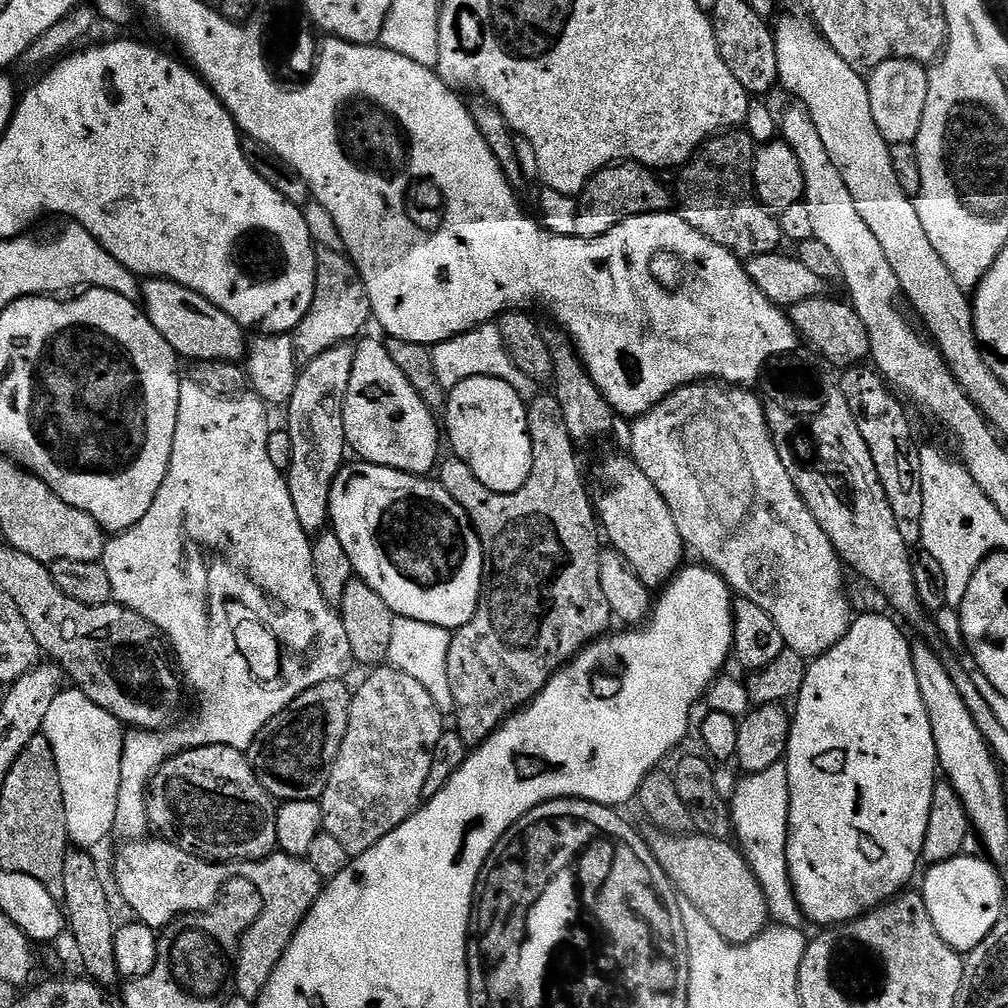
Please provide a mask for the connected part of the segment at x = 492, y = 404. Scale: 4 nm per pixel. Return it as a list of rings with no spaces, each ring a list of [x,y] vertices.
[[[479,376],[478,378],[466,378],[466,382],[458,382],[458,386],[454,386],[446,396],[446,411],[443,413],[443,423],[446,425],[446,440],[452,443],[451,451],[462,462],[466,462],[470,466],[470,470],[474,470],[474,474],[478,478],[478,482],[482,482],[482,486],[486,486],[495,492],[517,492],[523,484],[530,478],[532,473],[532,433],[528,431],[528,404],[514,390],[514,386],[510,386],[506,382],[502,382],[498,378],[490,378],[489,376]]]

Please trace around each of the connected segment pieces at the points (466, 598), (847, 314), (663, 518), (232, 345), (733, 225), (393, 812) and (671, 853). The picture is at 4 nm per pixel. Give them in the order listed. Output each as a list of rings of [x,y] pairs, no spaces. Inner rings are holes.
[[[355,463],[340,469],[330,494],[328,515],[331,531],[336,533],[338,542],[342,542],[342,550],[350,554],[353,573],[364,580],[370,590],[378,590],[382,602],[386,602],[396,616],[430,622],[430,626],[449,630],[466,626],[466,622],[474,618],[474,610],[478,610],[484,585],[484,551],[462,506],[458,506],[435,479],[412,476],[409,472],[377,464]]]
[[[824,296],[810,298],[806,302],[798,302],[790,309],[792,325],[796,327],[799,339],[804,340],[817,352],[817,357],[827,363],[836,365],[841,370],[860,366],[871,357],[870,334],[866,334],[866,326],[862,318],[858,318],[851,303],[840,300],[828,300]]]
[[[628,454],[602,457],[593,466],[592,476],[590,472],[590,484],[595,489],[594,507],[607,543],[630,562],[650,590],[663,589],[680,571],[686,557],[684,539],[678,534],[678,525],[674,523],[674,514],[670,514],[670,506],[666,506],[666,498],[658,494],[654,482],[642,474]]]
[[[148,278],[142,284],[142,307],[144,313],[150,318],[154,330],[170,342],[170,346],[176,351],[177,357],[188,359],[188,362],[201,362],[205,360],[231,360],[239,361],[246,352],[245,329],[230,314],[226,314],[218,306],[209,302],[207,296],[198,294],[186,286],[182,286],[173,280],[162,280],[159,278]]]
[[[725,130],[696,149],[692,159],[679,169],[676,188],[674,184],[679,216],[690,222],[698,234],[706,234],[710,242],[726,246],[726,250],[741,258],[775,252],[784,240],[779,219],[756,196],[754,162],[757,147],[747,131]]]
[[[380,666],[375,670],[367,673],[368,677],[357,687],[352,693],[352,705],[350,706],[350,722],[346,726],[346,738],[342,738],[342,746],[338,750],[338,758],[332,764],[332,769],[328,775],[328,785],[322,795],[320,795],[320,809],[324,815],[324,831],[334,834],[334,838],[348,851],[349,857],[360,856],[366,850],[370,850],[370,846],[374,846],[378,842],[382,842],[382,838],[386,838],[386,834],[390,834],[394,830],[398,830],[398,826],[402,826],[402,822],[409,820],[416,809],[420,807],[424,800],[424,787],[426,786],[426,777],[430,775],[430,762],[434,754],[434,745],[438,742],[438,738],[446,731],[445,713],[438,710],[438,706],[434,706],[434,698],[430,698],[430,694],[426,690],[426,686],[422,686],[422,682],[418,682],[414,678],[410,678],[410,674],[402,674],[402,670],[391,666]]]
[[[655,826],[642,832],[658,866],[672,879],[677,891],[695,908],[702,910],[706,922],[731,944],[749,944],[769,927],[768,899],[743,852],[728,840],[715,840],[699,834],[673,834]]]

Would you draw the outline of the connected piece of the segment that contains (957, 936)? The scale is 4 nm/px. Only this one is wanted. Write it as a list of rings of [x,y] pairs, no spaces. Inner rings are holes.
[[[961,854],[955,856],[953,860],[931,865],[924,876],[924,888],[922,887],[926,910],[930,910],[930,922],[934,922],[934,930],[942,934],[942,942],[946,942],[946,946],[961,954],[973,952],[992,933],[994,926],[1005,915],[1004,880],[996,869],[999,867],[991,859],[979,860],[976,856],[968,855]]]

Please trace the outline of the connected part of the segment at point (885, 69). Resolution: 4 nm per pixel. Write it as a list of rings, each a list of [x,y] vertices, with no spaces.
[[[887,60],[882,66],[872,69],[867,77],[870,94],[870,114],[874,114],[874,126],[878,126],[878,134],[889,146],[898,143],[915,144],[918,130],[922,126],[922,110],[926,110],[926,94],[928,93],[929,69],[913,60]]]

